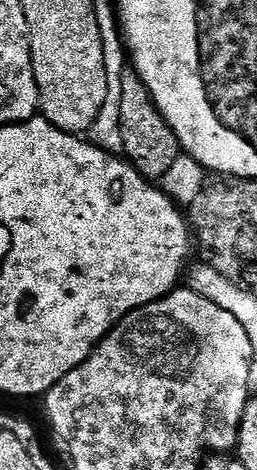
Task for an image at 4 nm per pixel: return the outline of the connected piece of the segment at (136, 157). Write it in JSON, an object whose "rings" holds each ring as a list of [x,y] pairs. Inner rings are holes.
{"rings":[[[126,68],[121,81],[120,136],[124,136],[122,154],[130,165],[137,168],[147,180],[160,180],[180,153],[176,132],[164,120],[150,95],[150,89],[140,80],[137,70]]]}

